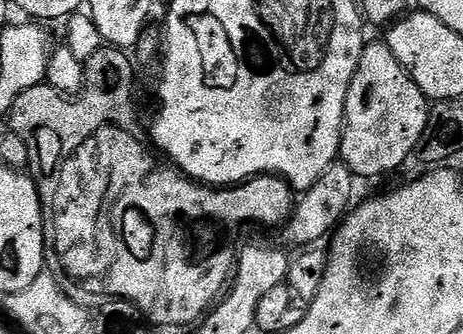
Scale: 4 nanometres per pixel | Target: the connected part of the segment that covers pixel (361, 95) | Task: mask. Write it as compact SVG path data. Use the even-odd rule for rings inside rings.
M385 43L367 44L346 100L346 124L342 130L341 160L355 178L382 177L411 160L424 135L432 105L406 74Z

